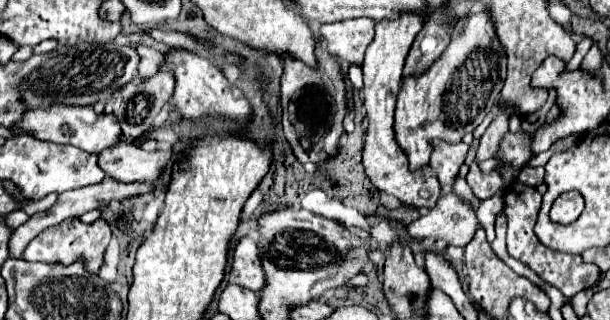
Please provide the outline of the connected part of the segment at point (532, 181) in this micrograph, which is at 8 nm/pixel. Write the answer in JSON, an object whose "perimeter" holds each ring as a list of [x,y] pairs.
{"perimeter":[[[525,168],[523,172],[521,172],[521,182],[525,184],[525,186],[539,186],[539,184],[543,184],[543,168]]]}

